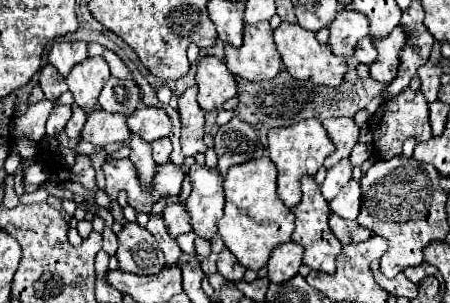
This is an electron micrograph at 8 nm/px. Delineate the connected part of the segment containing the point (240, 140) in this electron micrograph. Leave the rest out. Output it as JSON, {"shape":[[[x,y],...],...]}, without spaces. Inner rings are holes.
{"shape":[[[233,117],[227,125],[219,127],[219,131],[215,135],[215,153],[219,157],[217,169],[225,177],[229,167],[263,157],[265,147],[259,141],[253,127],[249,127],[241,119]]]}

